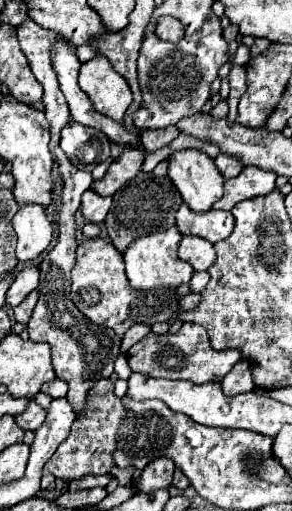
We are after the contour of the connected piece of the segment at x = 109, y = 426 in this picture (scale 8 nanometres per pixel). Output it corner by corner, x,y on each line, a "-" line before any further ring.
101,379
89,391
87,397
87,411
81,419
71,425
69,437
59,445
55,455
45,463
45,473
51,473
55,479
65,479
67,483
73,479
81,479
87,473
105,475
115,465
111,463
111,455
115,453
115,435
119,423
125,419
127,409
123,407
121,399
113,393
111,379

